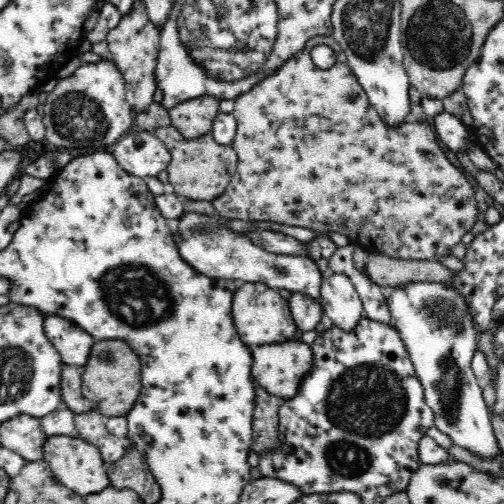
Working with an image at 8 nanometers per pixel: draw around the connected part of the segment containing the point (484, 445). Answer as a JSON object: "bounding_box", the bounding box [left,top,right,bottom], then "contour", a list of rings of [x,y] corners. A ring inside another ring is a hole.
{"bounding_box":[386,282,502,458],"contour":[[[410,282],[396,286],[386,296],[392,315],[390,326],[401,336],[424,390],[427,407],[433,410],[433,425],[453,444],[480,458],[496,458],[502,454],[500,443],[491,427],[491,416],[478,386],[471,362],[482,332],[477,330],[465,298],[442,282]]]}

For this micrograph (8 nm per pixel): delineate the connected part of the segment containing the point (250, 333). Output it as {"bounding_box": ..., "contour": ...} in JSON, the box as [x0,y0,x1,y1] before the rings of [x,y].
{"bounding_box":[231,282,299,348],"contour":[[[241,282],[234,291],[231,311],[233,323],[242,342],[254,348],[256,344],[268,345],[294,340],[294,333],[299,329],[291,315],[288,301],[277,289],[270,288],[263,282]]]}

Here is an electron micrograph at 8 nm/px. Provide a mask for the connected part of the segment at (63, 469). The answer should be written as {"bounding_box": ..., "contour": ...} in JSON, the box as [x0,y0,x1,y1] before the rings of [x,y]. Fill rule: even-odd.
{"bounding_box":[43,436,110,494],"contour":[[[50,436],[43,446],[43,458],[51,468],[52,474],[64,486],[74,490],[76,494],[94,494],[110,485],[106,462],[101,457],[97,446],[89,444],[79,437]]]}

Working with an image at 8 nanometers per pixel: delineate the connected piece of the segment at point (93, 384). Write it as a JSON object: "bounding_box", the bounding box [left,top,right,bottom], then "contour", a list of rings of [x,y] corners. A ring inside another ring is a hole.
{"bounding_box":[81,339,141,418],"contour":[[[118,339],[94,340],[90,357],[86,366],[81,369],[81,374],[83,396],[95,404],[98,412],[107,418],[116,418],[116,416],[127,417],[127,412],[130,412],[134,407],[141,392],[141,363],[139,362],[139,357],[129,344]]]}

